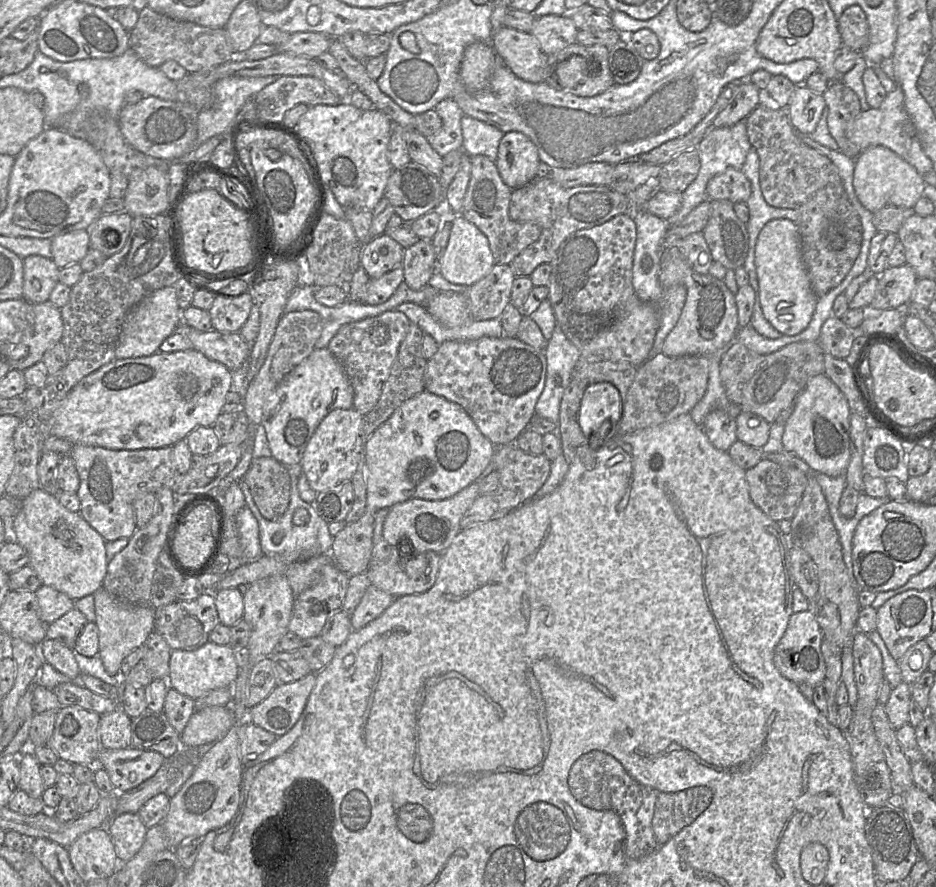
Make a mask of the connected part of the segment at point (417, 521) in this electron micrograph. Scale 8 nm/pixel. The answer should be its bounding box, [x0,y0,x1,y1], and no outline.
[382,482,479,556]

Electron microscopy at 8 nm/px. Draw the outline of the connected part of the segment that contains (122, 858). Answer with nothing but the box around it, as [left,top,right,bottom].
[106,813,147,863]

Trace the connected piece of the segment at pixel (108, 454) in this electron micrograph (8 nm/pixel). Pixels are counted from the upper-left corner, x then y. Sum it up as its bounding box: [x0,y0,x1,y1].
[69,445,178,542]

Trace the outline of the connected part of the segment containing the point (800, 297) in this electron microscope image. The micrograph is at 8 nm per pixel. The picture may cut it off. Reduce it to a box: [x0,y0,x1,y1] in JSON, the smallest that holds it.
[755,218,818,336]

